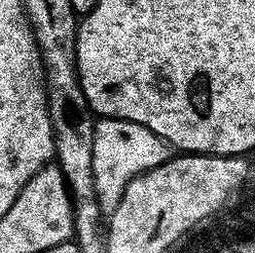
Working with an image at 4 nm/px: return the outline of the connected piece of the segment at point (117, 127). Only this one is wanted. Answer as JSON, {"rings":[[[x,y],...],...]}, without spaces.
{"rings":[[[100,118],[95,124],[93,174],[102,210],[112,211],[119,207],[119,199],[123,199],[123,191],[127,185],[140,173],[146,173],[162,165],[170,156],[170,146],[166,145],[163,139],[159,139],[155,131],[147,131],[147,127],[123,119]]]}

